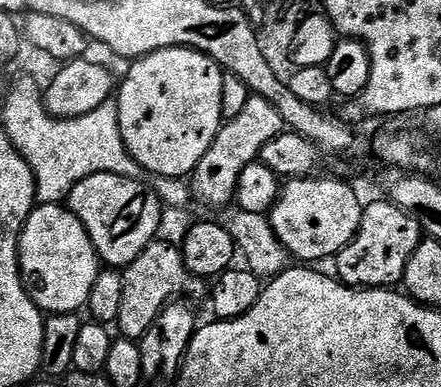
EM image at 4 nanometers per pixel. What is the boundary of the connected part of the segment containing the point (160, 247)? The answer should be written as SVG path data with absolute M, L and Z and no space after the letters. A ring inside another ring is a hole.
M162 242L149 243L144 253L140 253L140 257L136 257L136 261L129 263L122 271L124 298L120 300L116 327L130 340L141 340L142 335L148 333L152 321L156 321L156 317L166 308L167 303L185 296L182 295L185 291L190 295L198 291L199 284L192 281L192 276L182 260L181 250L175 244L173 247L170 243Z

